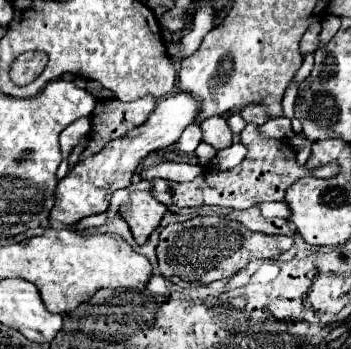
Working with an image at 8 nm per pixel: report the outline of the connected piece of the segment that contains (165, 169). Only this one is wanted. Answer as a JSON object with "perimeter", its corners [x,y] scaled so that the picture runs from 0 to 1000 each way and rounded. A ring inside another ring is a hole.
{"perimeter":[[[459,464],[459,470],[436,470],[436,481],[413,481],[396,504],[402,516],[470,510],[470,516],[533,521],[533,516],[550,516],[573,493],[578,493],[573,476],[544,476],[544,470],[516,470],[516,464]]]}

